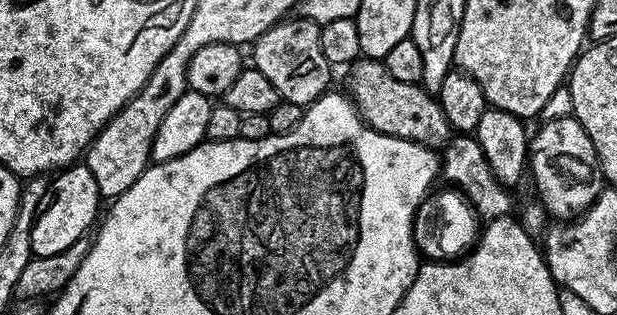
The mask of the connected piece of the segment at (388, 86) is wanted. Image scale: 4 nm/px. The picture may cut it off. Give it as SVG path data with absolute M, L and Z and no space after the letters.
M377 58L354 60L352 64L348 65L347 72L349 72L349 77L345 80L346 86L349 87L347 95L353 101L357 112L361 115L361 119L365 121L367 127L375 129L379 134L410 140L434 150L444 149L445 145L449 143L451 139L449 119L447 114L443 114L441 102L434 93L429 92L421 84L399 82L399 78L394 78L391 70L387 70L385 63Z

